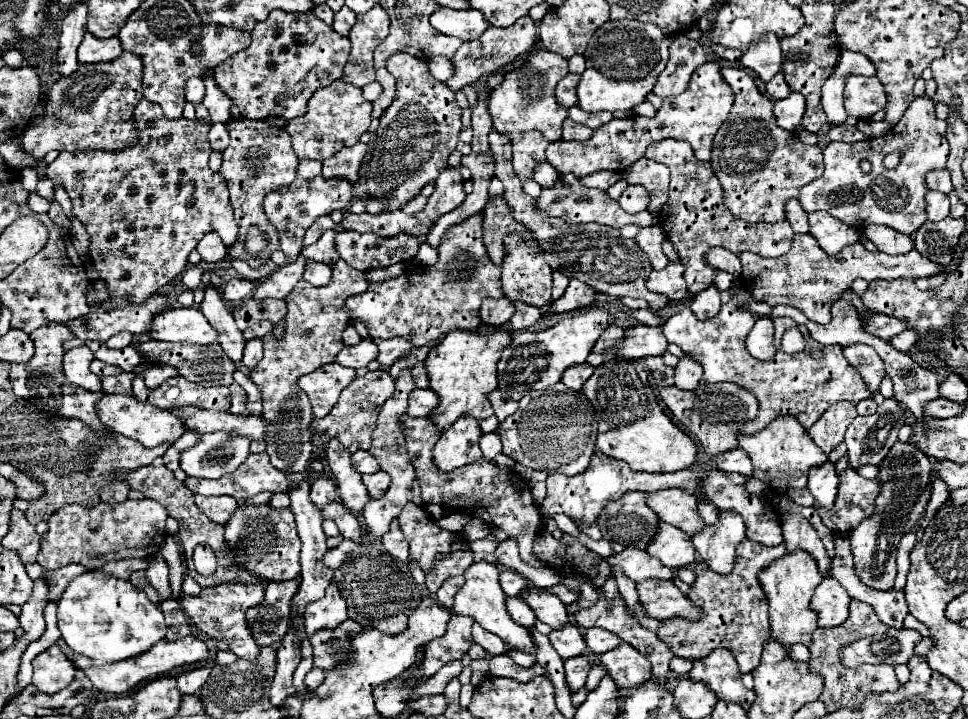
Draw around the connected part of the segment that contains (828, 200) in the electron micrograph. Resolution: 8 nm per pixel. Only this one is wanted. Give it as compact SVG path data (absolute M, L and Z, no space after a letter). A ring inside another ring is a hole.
M916 96L902 120L888 134L854 143L830 142L824 148L822 178L806 184L800 192L802 208L806 212L824 210L858 230L864 230L868 224L882 224L912 234L926 222L926 174L936 168L946 168L946 126L946 120L934 116L934 100L928 96ZM890 152L900 154L900 164L894 170L882 166L882 158ZM862 160L872 164L870 174L862 172Z

